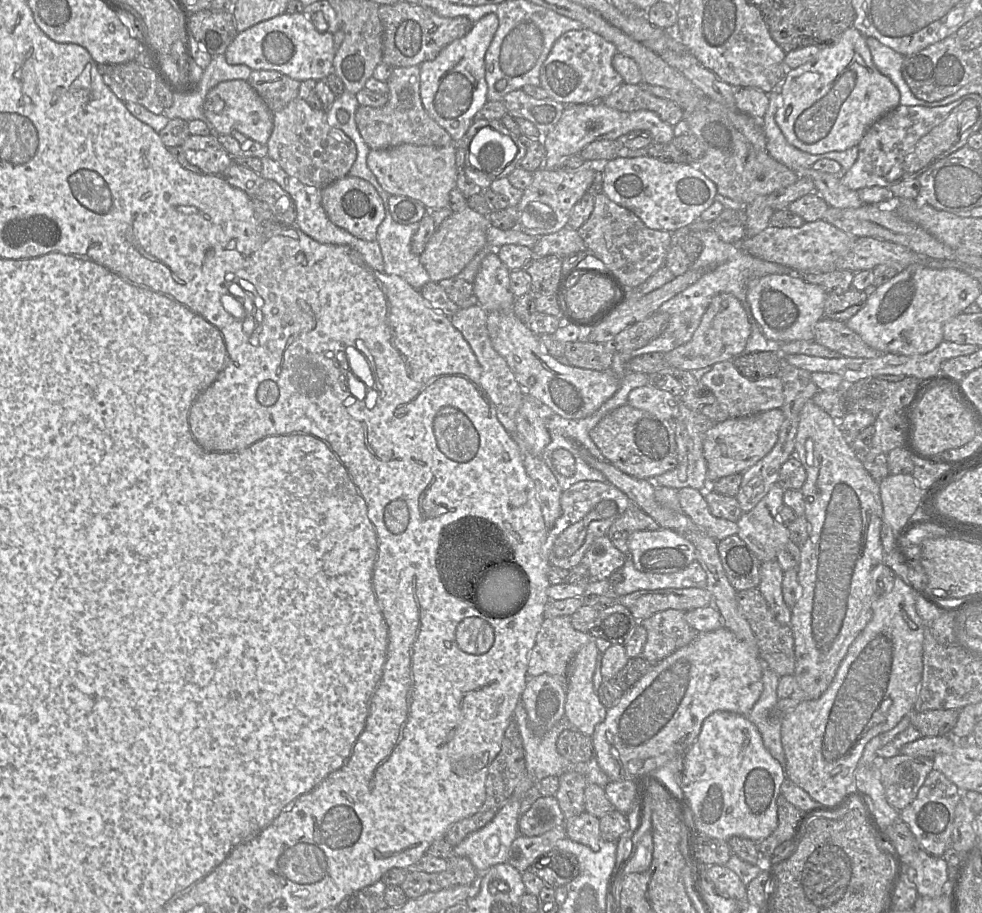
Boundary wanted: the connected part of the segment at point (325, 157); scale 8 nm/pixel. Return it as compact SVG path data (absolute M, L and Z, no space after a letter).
M299 97L282 110L273 113L273 129L266 146L267 156L277 162L290 177L298 179L304 185L321 190L348 176L357 156L355 143L341 130L329 126L326 112L312 109L305 100Z

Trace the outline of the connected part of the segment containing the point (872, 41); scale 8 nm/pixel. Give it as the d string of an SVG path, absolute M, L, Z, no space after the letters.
M866 37L866 43L871 51L872 59L878 70L887 76L900 92L899 102L907 106L940 107L951 103L951 96L934 102L918 99L911 92L902 75L904 56L892 48L885 46L874 37Z

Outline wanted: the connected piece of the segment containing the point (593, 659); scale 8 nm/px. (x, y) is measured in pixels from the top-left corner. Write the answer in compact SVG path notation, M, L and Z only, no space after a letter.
M592 638L578 651L566 674L565 718L573 728L591 737L596 726L605 720L608 710L594 689L593 677L599 654L596 639Z

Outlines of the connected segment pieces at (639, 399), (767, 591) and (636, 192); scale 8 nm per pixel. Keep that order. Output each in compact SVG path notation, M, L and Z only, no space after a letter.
M649 384L633 389L628 395L627 404L671 421L679 413L679 400L675 396Z
M777 559L762 562L758 589L765 597L775 618L782 625L790 625L791 609L786 605L782 593L784 571Z
M649 156L617 157L603 163L603 180L603 193L610 200L633 212L647 227L668 232L690 227L701 220L702 213L716 201L718 194L715 183L695 164L664 162Z

